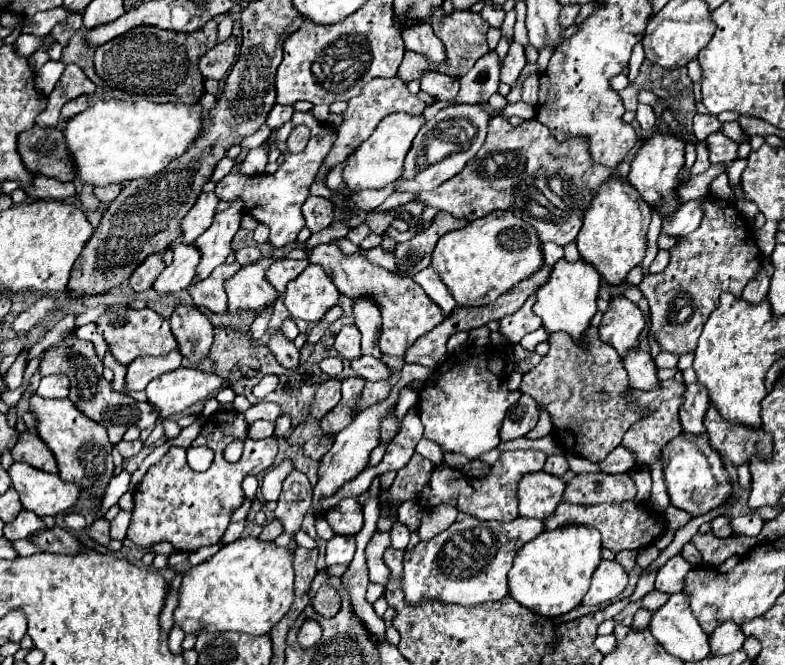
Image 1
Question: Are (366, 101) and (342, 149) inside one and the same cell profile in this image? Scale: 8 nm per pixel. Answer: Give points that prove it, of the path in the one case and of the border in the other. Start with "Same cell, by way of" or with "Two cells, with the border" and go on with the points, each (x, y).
Same cell, by way of (341, 148)

